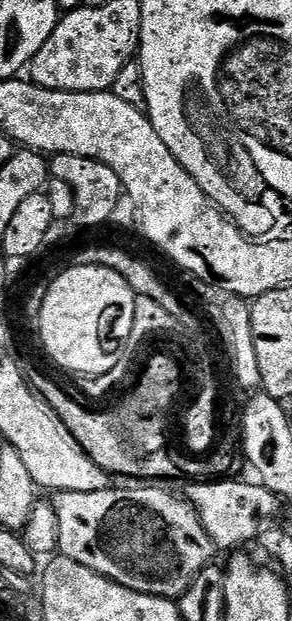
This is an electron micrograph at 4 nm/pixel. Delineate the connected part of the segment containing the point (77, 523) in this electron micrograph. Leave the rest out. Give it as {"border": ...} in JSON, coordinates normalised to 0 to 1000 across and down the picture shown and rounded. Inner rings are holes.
{"border":[[[377,783],[363,789],[322,789],[318,792],[195,792],[175,800],[171,810],[192,833],[199,834],[199,847],[205,849],[205,873],[199,878],[202,894],[240,899],[253,905],[267,905],[281,911],[295,911],[308,918],[322,918],[336,924],[349,924],[363,931],[377,931],[394,940],[432,944],[462,953],[483,953],[503,960],[558,960],[565,963],[613,961],[658,937],[661,928],[685,919],[688,915],[723,910],[726,889],[733,890],[733,878],[723,866],[705,860],[705,853],[692,847],[671,824],[661,823],[658,813],[640,804],[599,799],[589,792],[572,792],[562,783],[438,783],[452,786],[397,786]]]}

